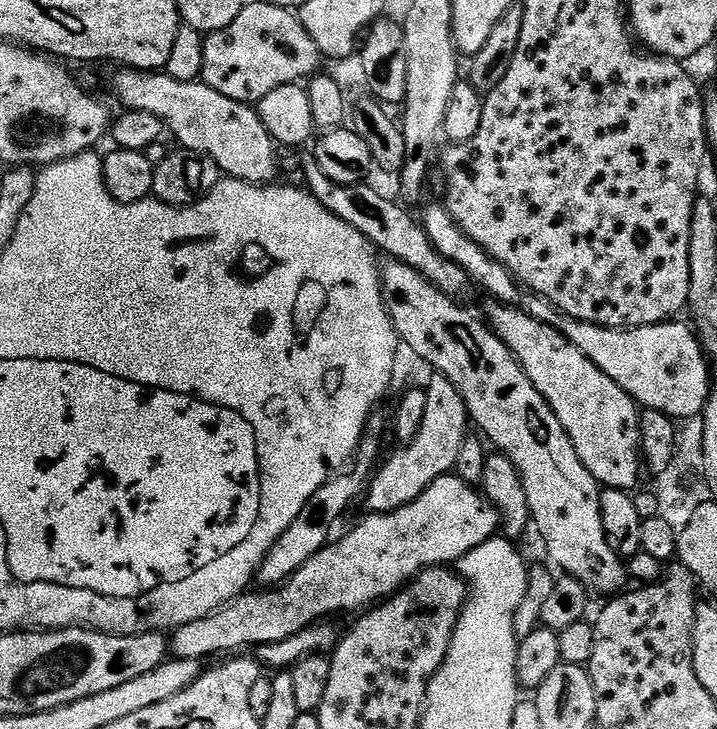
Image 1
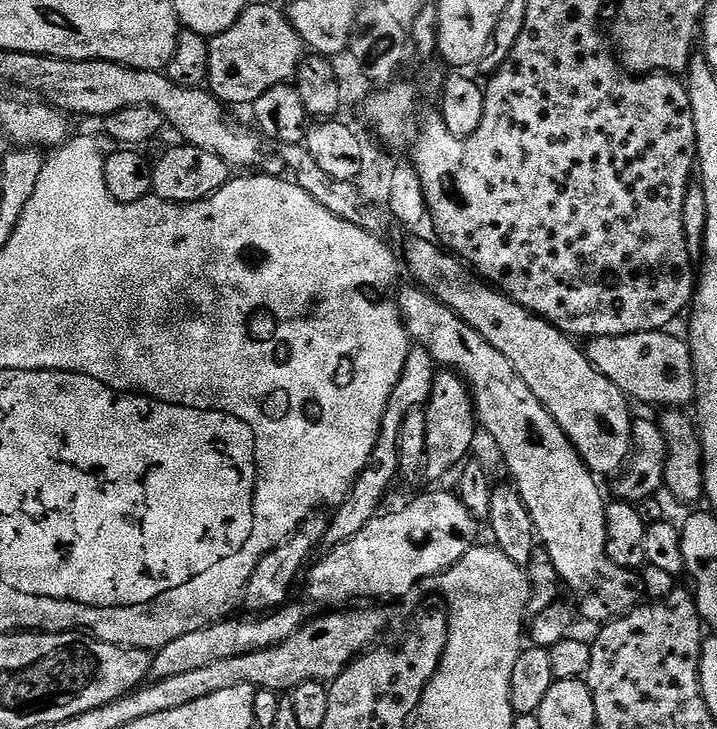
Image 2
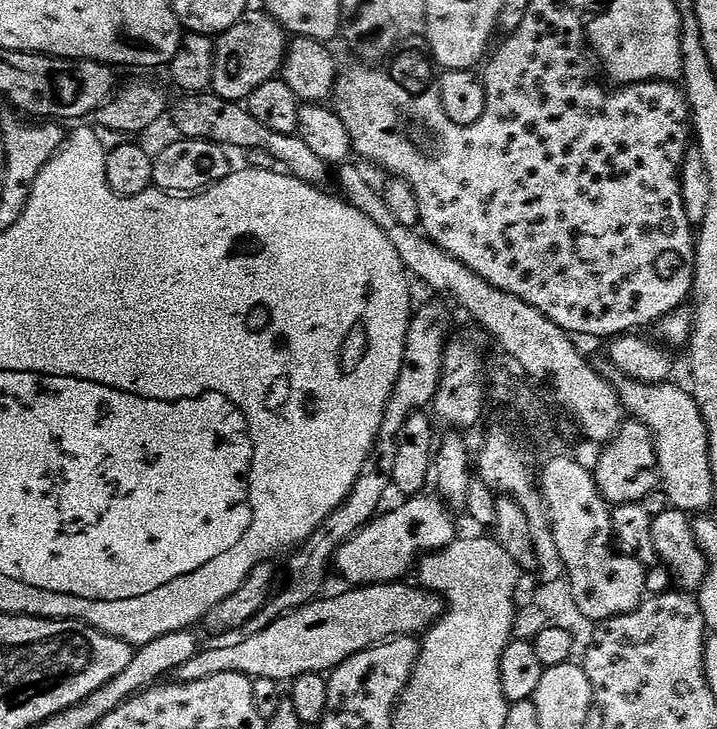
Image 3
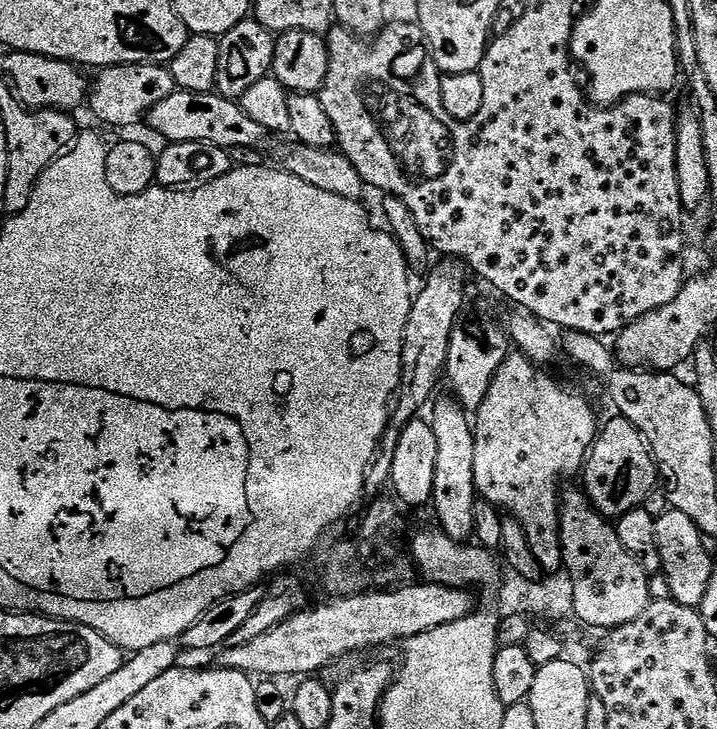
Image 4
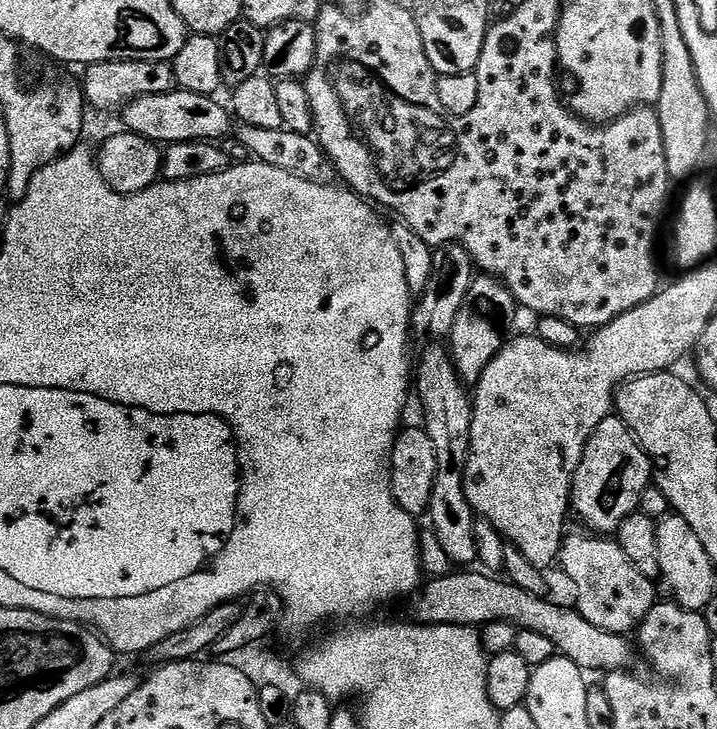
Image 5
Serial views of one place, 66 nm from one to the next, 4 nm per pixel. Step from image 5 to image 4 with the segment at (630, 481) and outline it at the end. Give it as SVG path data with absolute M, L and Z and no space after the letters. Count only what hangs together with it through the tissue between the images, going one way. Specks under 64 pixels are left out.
M616 414L613 420L603 421L602 427L596 433L596 440L588 450L588 455L582 469L584 476L583 491L592 503L593 508L605 518L618 518L630 510L643 505L646 494L650 494L658 484L656 463L652 460L652 451L648 449L648 443L642 438L642 434L634 427L626 417Z

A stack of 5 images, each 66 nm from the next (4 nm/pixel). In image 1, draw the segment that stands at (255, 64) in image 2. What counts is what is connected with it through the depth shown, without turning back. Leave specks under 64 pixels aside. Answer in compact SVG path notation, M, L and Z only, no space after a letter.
M248 2L226 30L213 32L205 39L202 80L218 90L218 94L234 98L234 102L256 106L270 90L298 84L317 75L321 71L320 63L318 46L314 46L314 38L306 34L306 26L302 26L293 9Z

